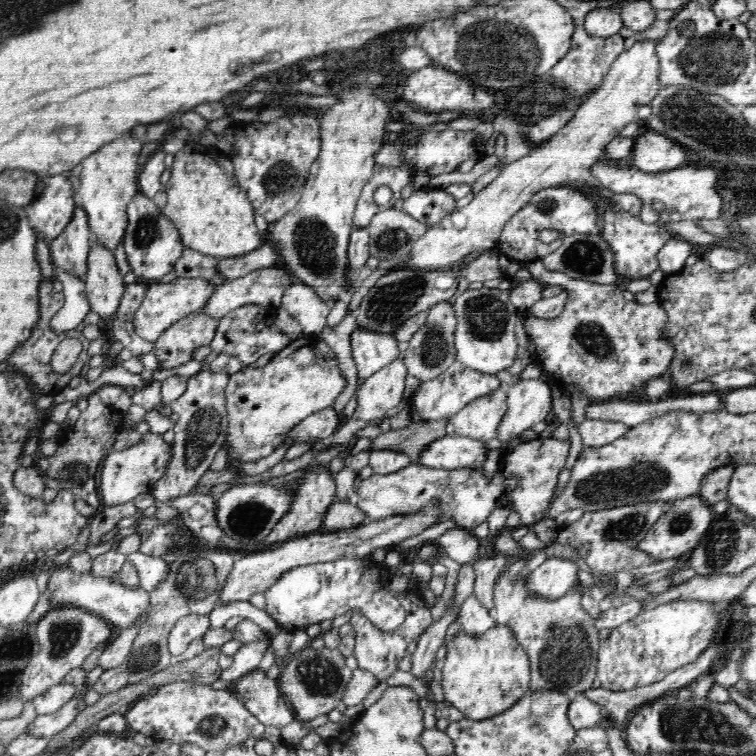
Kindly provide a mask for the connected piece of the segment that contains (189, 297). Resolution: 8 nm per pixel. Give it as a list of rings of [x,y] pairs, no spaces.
[[[176,277],[170,283],[156,282],[149,285],[148,290],[146,290],[146,296],[144,296],[142,304],[134,315],[135,333],[147,342],[156,343],[160,334],[170,328],[174,322],[178,322],[180,318],[184,318],[194,310],[203,308],[213,292],[214,285],[198,277]]]

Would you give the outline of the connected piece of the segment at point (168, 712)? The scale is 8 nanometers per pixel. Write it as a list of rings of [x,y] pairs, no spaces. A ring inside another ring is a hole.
[[[192,681],[165,684],[156,694],[136,700],[124,715],[132,733],[151,736],[158,741],[170,740],[177,745],[192,743],[206,751],[222,752],[250,737],[260,739],[266,728],[232,690],[215,690],[211,684]]]

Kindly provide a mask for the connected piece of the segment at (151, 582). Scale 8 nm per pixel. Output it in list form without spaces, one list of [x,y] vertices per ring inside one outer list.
[[[139,550],[126,556],[126,560],[136,567],[140,578],[139,584],[149,593],[168,576],[169,564],[160,557],[156,558]]]

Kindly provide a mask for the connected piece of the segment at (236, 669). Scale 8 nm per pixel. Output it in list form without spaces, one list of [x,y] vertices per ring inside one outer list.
[[[268,637],[262,641],[244,644],[233,656],[233,663],[220,673],[220,680],[234,682],[247,672],[253,671],[260,660],[264,658],[265,652],[270,647],[272,638]]]

